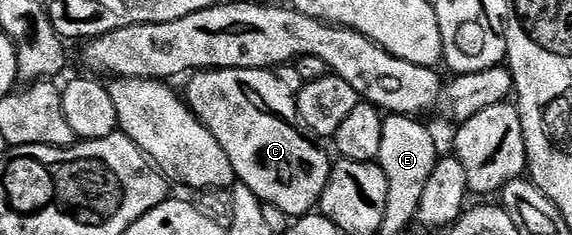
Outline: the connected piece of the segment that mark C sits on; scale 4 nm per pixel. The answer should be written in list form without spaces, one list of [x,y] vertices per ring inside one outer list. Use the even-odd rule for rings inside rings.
[[[266,68],[199,70],[188,80],[191,81],[185,91],[185,103],[191,113],[211,131],[213,138],[217,138],[219,144],[227,144],[227,148],[231,148],[228,156],[235,156],[236,177],[251,187],[261,201],[268,205],[271,203],[277,211],[284,212],[290,218],[308,215],[318,205],[329,182],[333,160],[315,145],[318,143],[310,135],[296,127],[299,115],[292,85]]]

